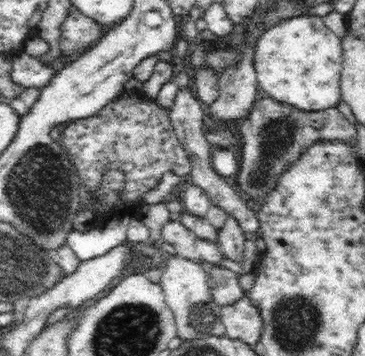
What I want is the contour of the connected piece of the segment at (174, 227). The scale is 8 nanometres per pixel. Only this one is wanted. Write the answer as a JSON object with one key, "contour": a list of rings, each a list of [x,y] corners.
{"contour":[[[176,219],[168,222],[162,231],[162,239],[171,243],[175,248],[175,255],[183,257],[195,263],[213,264],[214,267],[222,267],[225,254],[221,247],[208,239],[201,239],[186,229]]]}

